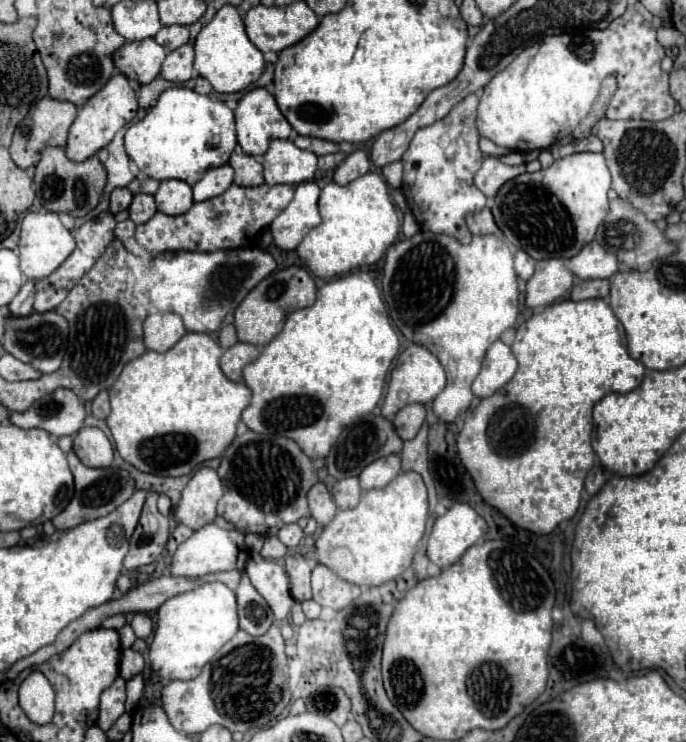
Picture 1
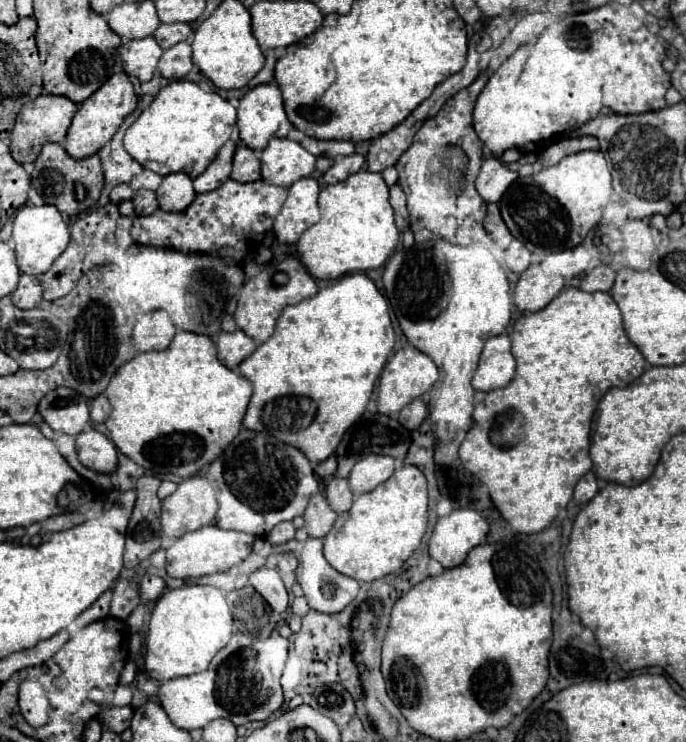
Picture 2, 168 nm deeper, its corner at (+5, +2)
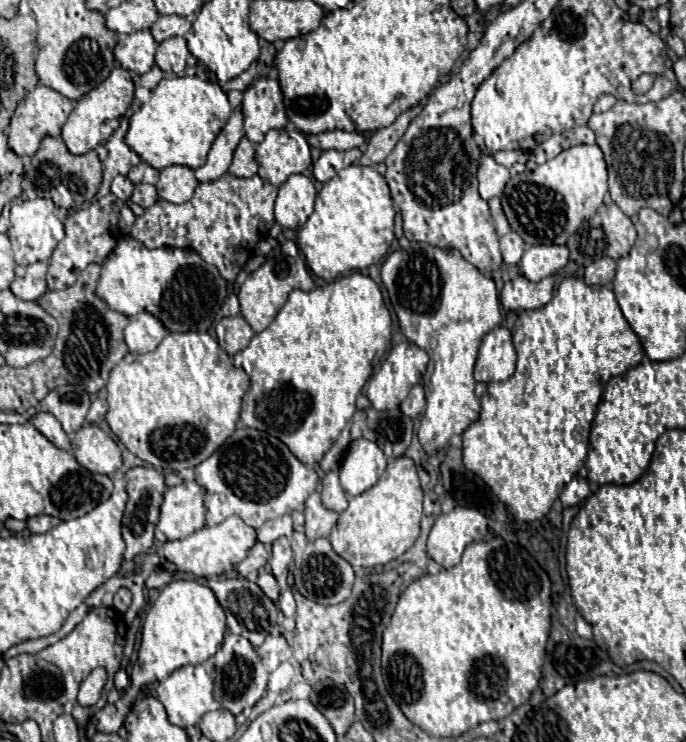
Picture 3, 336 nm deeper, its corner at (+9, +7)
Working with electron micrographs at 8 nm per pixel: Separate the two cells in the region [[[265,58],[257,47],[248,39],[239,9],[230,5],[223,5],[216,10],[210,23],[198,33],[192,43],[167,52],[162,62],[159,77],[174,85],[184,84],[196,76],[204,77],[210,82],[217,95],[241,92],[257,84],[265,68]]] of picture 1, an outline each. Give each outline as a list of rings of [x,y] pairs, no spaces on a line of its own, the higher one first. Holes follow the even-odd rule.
[[[223,5],[216,10],[210,23],[198,33],[192,42],[195,50],[194,69],[196,76],[210,82],[217,95],[241,92],[257,84],[265,68],[265,58],[257,47],[248,39],[239,9]]]
[[[191,42],[185,43],[175,49],[167,52],[162,62],[159,77],[163,77],[166,81],[172,82],[174,85],[184,84],[191,78],[196,78],[194,69],[195,50]]]

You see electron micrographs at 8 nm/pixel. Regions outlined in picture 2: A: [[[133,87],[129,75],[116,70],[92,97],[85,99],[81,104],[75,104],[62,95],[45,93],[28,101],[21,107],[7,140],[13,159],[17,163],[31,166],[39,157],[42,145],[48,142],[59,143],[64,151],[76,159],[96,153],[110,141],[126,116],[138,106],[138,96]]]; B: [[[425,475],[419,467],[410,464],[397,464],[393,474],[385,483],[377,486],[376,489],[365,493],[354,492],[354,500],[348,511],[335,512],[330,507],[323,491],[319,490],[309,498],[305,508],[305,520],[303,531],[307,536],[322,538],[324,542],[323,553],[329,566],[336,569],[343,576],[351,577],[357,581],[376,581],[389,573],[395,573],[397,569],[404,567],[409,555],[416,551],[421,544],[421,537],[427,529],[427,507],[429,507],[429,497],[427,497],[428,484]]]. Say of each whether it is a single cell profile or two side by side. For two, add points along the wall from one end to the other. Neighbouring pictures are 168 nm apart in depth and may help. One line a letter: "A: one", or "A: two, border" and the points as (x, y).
A: two, border (77, 104), (67, 132), (60, 144)
B: two, border (338, 514), (324, 535), (324, 538)

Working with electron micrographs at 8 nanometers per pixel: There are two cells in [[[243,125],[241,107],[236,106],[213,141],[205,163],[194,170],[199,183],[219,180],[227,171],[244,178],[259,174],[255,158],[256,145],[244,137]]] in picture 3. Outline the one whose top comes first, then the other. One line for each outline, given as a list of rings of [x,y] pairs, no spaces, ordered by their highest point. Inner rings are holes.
[[[236,106],[229,120],[213,141],[213,146],[209,149],[205,163],[194,170],[195,178],[199,183],[213,182],[226,174],[233,159],[235,148],[237,148],[241,138],[244,138],[243,125],[241,107]]]
[[[246,137],[241,138],[233,153],[228,172],[244,178],[258,175],[255,147],[256,145],[252,144]]]

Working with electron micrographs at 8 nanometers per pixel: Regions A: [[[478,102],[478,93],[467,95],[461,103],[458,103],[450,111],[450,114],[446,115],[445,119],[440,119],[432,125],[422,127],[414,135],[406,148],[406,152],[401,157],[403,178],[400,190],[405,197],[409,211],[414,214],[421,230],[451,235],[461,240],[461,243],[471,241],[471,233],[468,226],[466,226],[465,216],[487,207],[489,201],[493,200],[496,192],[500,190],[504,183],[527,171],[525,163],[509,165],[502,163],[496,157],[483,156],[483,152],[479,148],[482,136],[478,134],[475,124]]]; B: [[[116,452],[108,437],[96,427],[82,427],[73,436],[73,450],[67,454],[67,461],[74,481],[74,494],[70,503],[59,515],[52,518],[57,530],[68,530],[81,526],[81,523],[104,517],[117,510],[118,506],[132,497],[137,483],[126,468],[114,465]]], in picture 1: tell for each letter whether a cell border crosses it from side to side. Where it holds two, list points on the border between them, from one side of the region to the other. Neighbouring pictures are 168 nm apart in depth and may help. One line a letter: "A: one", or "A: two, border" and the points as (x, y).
A: two, border (484, 157), (481, 160), (481, 165), (472, 175), (472, 181), (488, 201)
B: two, border (73, 449), (75, 455), (88, 466), (102, 467), (113, 465)

